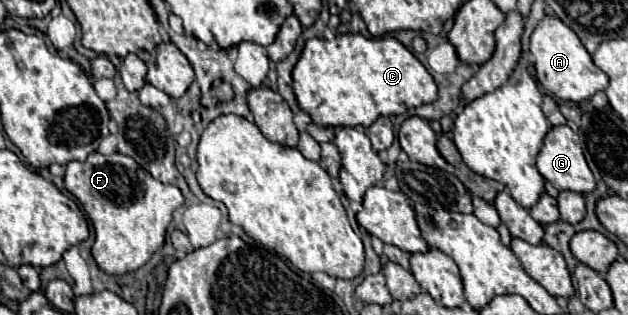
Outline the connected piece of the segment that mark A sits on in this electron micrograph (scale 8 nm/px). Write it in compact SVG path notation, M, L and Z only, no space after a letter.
M543 17L537 23L529 39L529 51L533 55L535 73L541 87L563 101L587 101L595 91L603 91L609 85L607 75L591 61L591 55L579 37L559 17Z

